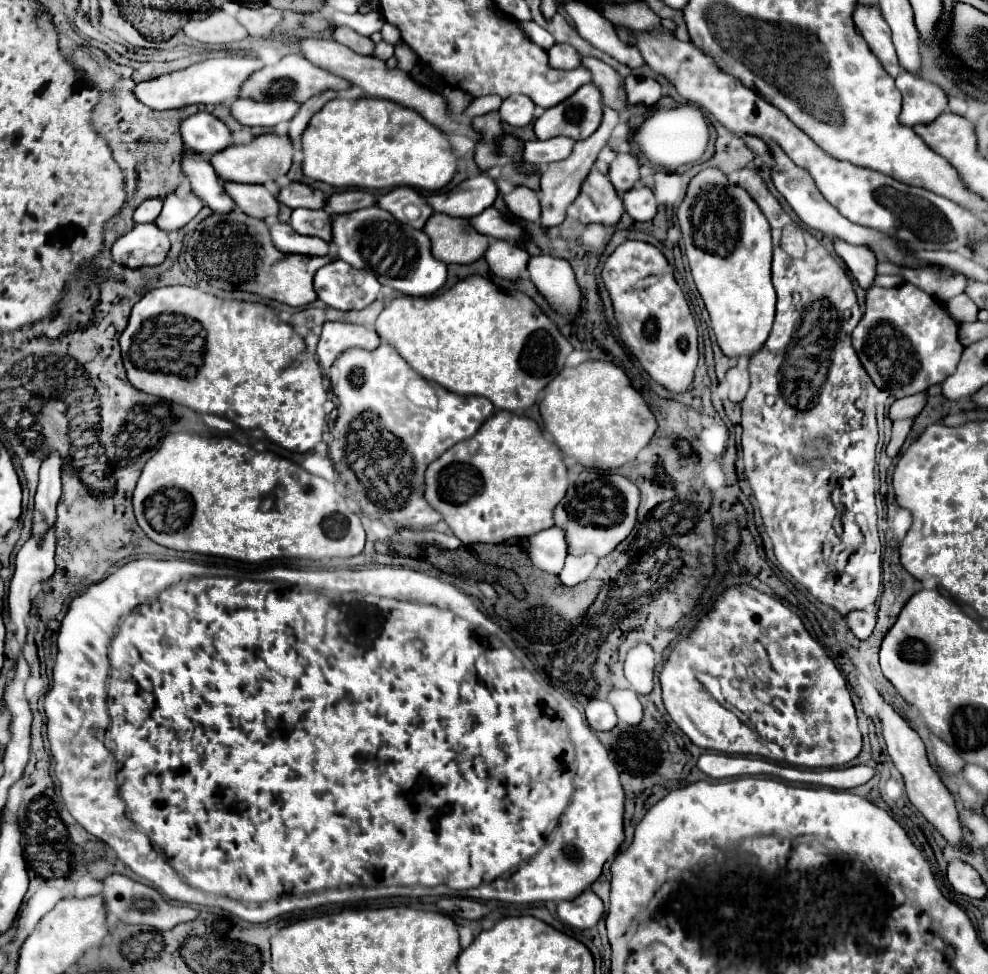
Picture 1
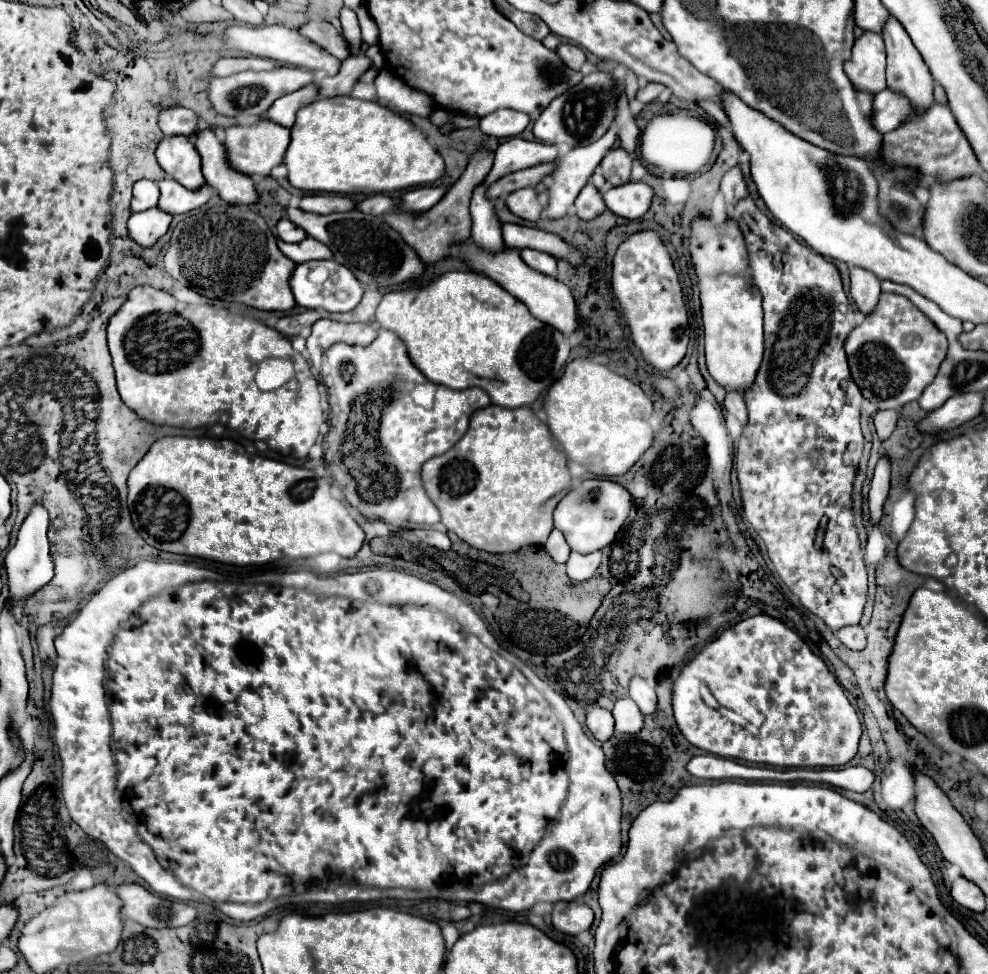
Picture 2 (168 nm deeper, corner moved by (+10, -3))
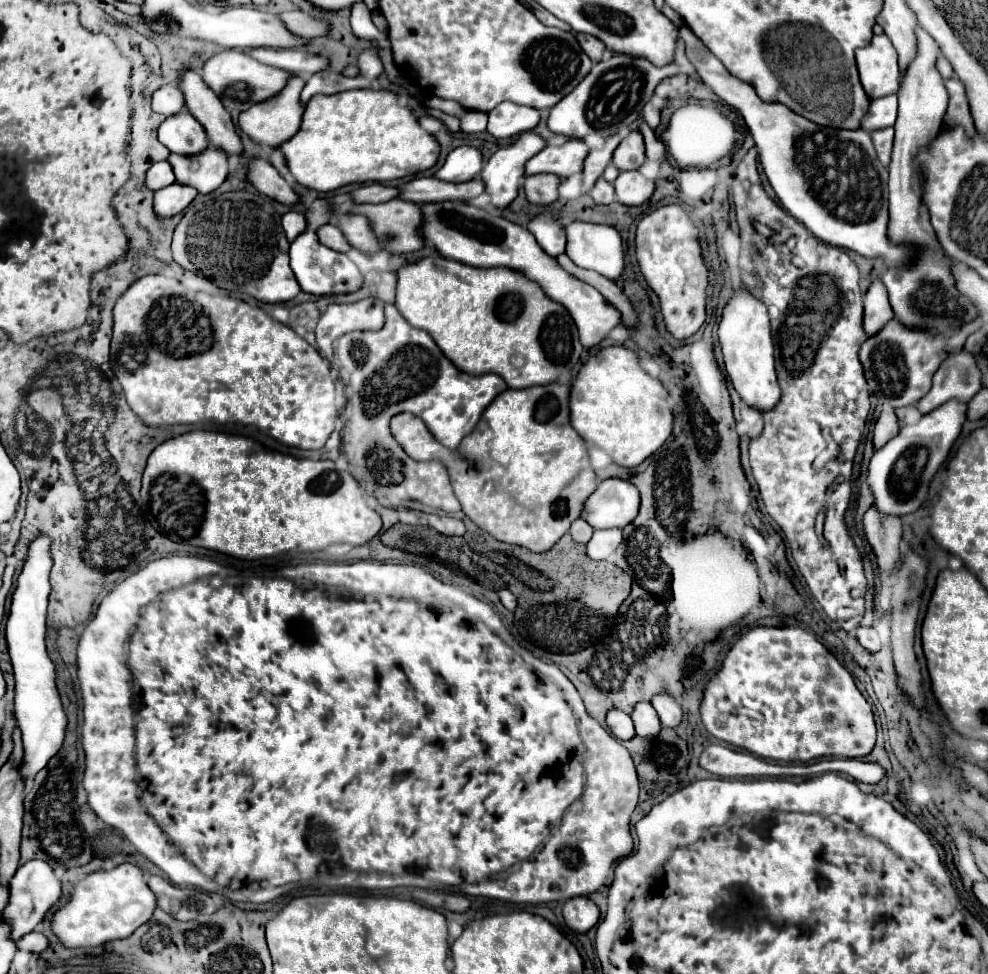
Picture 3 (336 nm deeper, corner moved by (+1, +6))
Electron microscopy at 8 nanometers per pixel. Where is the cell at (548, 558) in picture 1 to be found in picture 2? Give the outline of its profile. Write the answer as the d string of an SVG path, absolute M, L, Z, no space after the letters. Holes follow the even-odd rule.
M552 530L552 534L550 534L548 542L544 544L544 548L546 548L546 552L550 552L550 556L552 556L554 560L558 560L558 562L566 562L568 556L570 556L570 552L572 552L570 546L566 544L562 532L558 532L558 530Z

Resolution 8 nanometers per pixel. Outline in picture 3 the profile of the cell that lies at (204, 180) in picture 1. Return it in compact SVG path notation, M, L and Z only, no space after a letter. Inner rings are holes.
M189 111L167 117L159 127L159 141L179 155L199 155L207 149L205 129Z

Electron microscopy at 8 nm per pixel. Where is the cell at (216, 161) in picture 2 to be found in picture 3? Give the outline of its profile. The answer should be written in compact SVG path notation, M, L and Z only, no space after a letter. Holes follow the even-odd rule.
M185 71L179 79L179 89L185 95L185 107L203 125L209 147L223 147L227 157L243 153L241 137L225 111L223 103L215 99L215 93L203 83L203 77L195 71Z

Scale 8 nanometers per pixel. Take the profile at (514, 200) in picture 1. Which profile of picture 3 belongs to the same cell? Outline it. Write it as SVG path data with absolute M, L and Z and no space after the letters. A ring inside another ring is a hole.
M531 175L525 179L523 189L527 195L527 201L533 205L551 205L557 199L557 187L559 187L557 175Z

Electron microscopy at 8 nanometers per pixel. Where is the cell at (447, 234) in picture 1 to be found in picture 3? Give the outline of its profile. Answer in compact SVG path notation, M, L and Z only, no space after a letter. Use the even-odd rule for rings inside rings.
M391 199L377 205L353 205L351 211L365 215L371 221L379 241L393 253L411 253L425 247L421 237L423 215L421 205L417 203Z

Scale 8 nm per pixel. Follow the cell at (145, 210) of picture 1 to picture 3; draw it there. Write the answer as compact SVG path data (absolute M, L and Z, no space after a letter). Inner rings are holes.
M167 161L155 163L155 165L147 171L145 183L147 183L147 189L151 189L151 191L159 191L159 187L167 187L167 185L175 183L171 165L169 165Z

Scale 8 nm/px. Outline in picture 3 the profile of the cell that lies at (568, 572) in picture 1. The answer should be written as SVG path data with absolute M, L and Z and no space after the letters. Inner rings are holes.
M605 529L605 531L595 531L591 541L585 545L587 555L593 561L603 561L609 559L609 555L619 547L621 543L621 531L619 529Z

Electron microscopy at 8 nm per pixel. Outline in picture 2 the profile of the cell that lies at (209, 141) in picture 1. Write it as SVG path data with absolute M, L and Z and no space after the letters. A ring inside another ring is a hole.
M180 106L164 108L158 114L158 126L166 136L178 136L178 134L192 136L200 128L198 126L198 116L192 110L180 108Z

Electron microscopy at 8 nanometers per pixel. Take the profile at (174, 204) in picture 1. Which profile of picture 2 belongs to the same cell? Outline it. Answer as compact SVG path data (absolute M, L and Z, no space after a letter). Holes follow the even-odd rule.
M172 178L158 180L158 188L160 188L158 208L170 212L172 216L200 208L212 196L212 186L208 186L208 184L202 184L198 190L188 190Z

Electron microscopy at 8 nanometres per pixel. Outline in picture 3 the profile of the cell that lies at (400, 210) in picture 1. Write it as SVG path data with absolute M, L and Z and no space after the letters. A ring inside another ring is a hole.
M457 147L449 153L445 165L435 173L435 177L451 183L471 181L481 171L481 165L481 153L475 147Z

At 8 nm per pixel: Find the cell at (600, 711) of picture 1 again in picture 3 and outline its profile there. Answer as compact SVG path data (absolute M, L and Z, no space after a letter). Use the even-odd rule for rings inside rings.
M619 709L607 711L607 727L617 739L631 739L631 735L635 735L631 717Z

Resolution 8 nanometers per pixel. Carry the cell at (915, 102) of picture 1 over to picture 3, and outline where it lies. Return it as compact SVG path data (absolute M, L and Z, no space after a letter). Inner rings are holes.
M887 95L871 101L869 113L863 117L861 127L863 129L883 129L895 125L897 119L897 95Z

